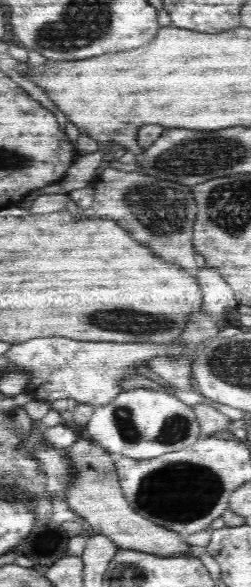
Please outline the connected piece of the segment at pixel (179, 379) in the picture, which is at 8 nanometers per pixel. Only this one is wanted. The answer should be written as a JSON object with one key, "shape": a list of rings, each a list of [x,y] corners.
{"shape":[[[183,356],[178,360],[172,358],[159,357],[153,358],[147,363],[147,367],[165,381],[168,381],[174,388],[191,392],[191,362],[188,356]]]}

